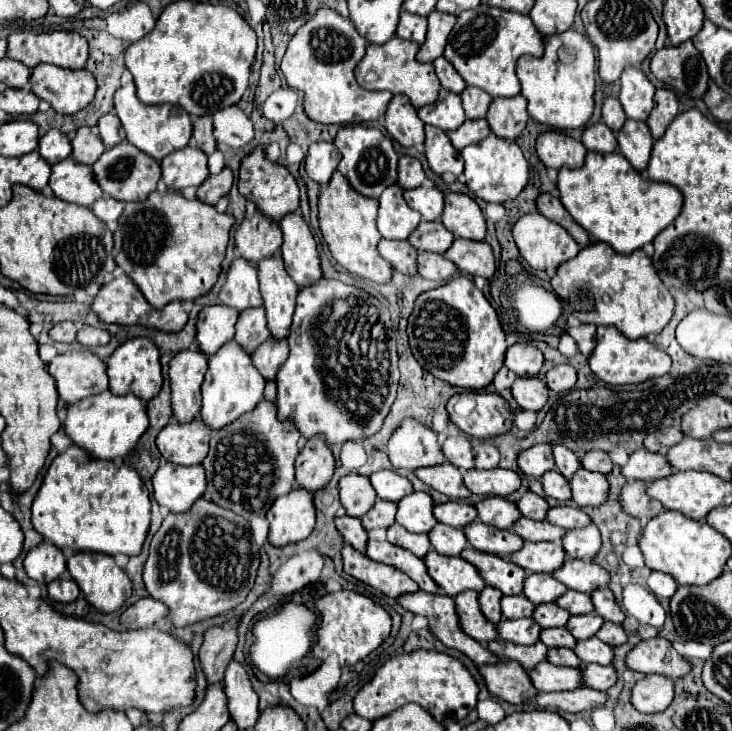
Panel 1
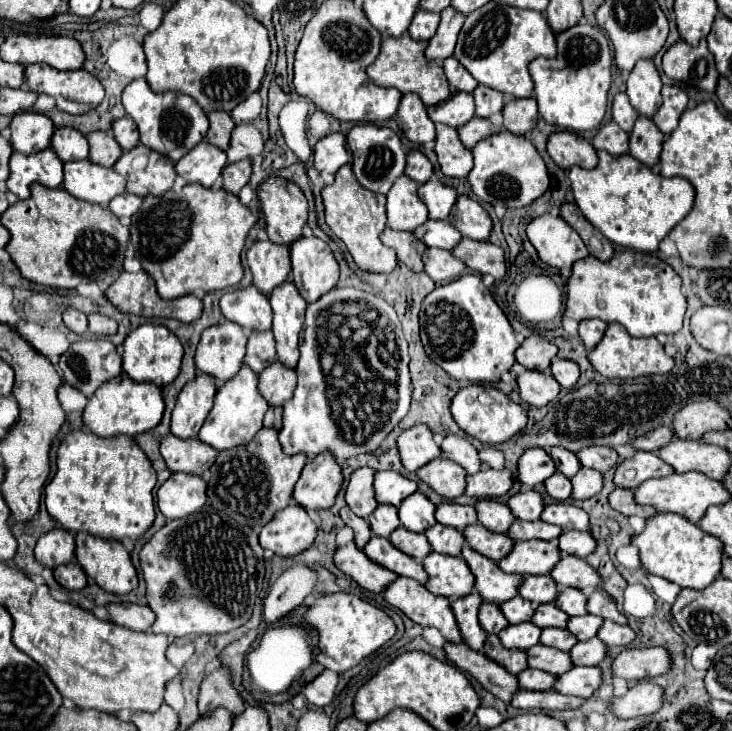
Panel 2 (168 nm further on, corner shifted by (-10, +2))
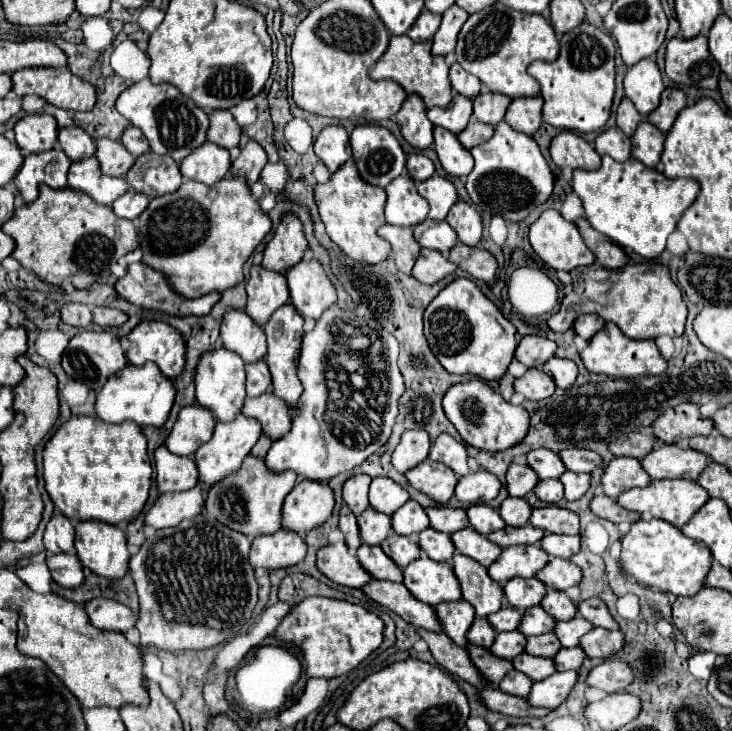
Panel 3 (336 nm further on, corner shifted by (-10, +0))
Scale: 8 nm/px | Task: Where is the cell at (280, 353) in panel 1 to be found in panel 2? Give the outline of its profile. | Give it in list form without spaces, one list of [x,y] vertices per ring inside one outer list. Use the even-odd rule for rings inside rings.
[[[274,360],[274,364],[268,364],[268,368],[260,372],[260,392],[268,404],[282,406],[288,398],[292,398],[294,388],[296,370],[280,364],[280,360]]]

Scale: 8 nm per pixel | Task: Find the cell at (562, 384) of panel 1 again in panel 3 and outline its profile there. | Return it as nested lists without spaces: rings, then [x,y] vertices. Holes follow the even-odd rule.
[[[552,356],[552,358],[544,364],[544,372],[554,380],[554,384],[556,384],[558,388],[570,388],[570,386],[576,382],[578,368],[576,368],[576,364],[574,364],[572,360]]]

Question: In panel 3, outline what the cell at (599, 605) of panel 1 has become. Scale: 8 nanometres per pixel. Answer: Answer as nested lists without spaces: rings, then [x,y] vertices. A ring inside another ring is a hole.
[[[598,598],[578,602],[578,614],[582,618],[586,618],[588,622],[592,622],[592,626],[600,626],[600,628],[606,628],[606,630],[616,630],[618,628],[618,624],[610,616],[606,604],[600,602]]]

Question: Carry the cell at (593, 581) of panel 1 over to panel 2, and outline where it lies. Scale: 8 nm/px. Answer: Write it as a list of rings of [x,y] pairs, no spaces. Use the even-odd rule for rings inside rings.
[[[562,556],[562,560],[552,568],[550,574],[562,588],[600,588],[600,576],[596,576],[596,570],[590,564],[586,564],[586,560],[576,556]]]

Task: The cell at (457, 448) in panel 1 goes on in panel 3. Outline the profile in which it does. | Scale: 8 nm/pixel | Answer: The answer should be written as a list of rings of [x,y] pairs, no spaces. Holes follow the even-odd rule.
[[[440,434],[434,440],[428,458],[434,462],[442,462],[450,470],[454,470],[456,476],[464,476],[470,472],[466,466],[466,458],[468,458],[466,448],[460,442],[456,442],[450,434]]]

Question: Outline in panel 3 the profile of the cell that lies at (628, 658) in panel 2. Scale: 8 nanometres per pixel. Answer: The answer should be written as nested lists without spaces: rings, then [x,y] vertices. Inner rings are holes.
[[[602,662],[598,666],[594,666],[590,670],[590,674],[586,676],[586,686],[592,686],[592,688],[600,688],[604,690],[606,694],[614,694],[614,692],[620,692],[624,690],[630,682],[632,682],[632,668],[624,662]]]

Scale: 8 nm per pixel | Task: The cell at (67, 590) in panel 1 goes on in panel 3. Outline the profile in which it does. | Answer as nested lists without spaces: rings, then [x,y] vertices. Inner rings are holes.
[[[54,554],[46,558],[52,580],[64,588],[76,588],[84,582],[84,566],[76,554]]]

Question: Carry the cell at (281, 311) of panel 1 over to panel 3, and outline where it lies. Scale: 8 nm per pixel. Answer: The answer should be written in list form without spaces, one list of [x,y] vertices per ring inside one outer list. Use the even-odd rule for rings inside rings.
[[[290,304],[276,310],[272,314],[270,322],[264,326],[264,334],[266,334],[266,342],[268,342],[266,364],[268,364],[268,370],[272,374],[272,394],[286,402],[292,416],[298,408],[298,400],[300,400],[300,394],[302,394],[302,384],[300,384],[298,374],[296,374],[298,358],[300,358],[300,338],[304,336],[302,326],[304,326],[304,318],[300,318],[296,308],[290,306]]]

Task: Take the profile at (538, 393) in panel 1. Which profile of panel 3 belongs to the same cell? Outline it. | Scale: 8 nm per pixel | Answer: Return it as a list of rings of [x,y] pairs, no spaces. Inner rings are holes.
[[[528,368],[528,372],[514,380],[514,390],[526,400],[544,400],[554,394],[554,382],[548,374],[538,368]]]

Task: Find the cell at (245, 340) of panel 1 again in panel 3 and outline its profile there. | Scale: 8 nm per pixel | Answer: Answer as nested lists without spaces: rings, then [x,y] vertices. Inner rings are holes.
[[[264,360],[246,366],[246,392],[248,392],[248,396],[260,396],[260,394],[268,392],[270,386],[272,386],[272,378],[270,378],[270,372],[268,372],[268,366]]]

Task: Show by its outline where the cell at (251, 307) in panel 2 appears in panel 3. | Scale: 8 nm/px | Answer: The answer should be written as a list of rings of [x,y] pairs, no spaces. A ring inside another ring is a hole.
[[[230,310],[224,316],[220,328],[222,346],[234,354],[240,354],[244,364],[258,362],[266,356],[266,336],[252,318],[242,310]]]

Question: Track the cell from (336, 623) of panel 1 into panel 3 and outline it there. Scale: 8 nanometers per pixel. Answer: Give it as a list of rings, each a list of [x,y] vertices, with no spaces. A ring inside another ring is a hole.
[[[304,598],[300,604],[292,606],[290,614],[280,622],[274,636],[284,642],[298,646],[304,656],[304,666],[308,678],[334,678],[356,668],[366,656],[370,656],[384,638],[382,620],[364,610],[362,606],[332,600],[332,598]]]

